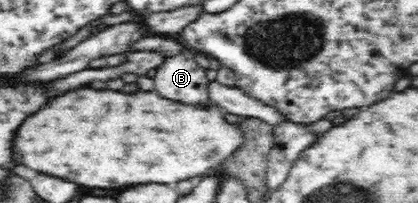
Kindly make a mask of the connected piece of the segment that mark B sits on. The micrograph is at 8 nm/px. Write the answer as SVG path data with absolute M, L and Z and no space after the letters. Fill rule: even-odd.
M186 49L168 57L154 75L154 89L174 101L208 101L208 83L206 69L202 69L194 53Z

